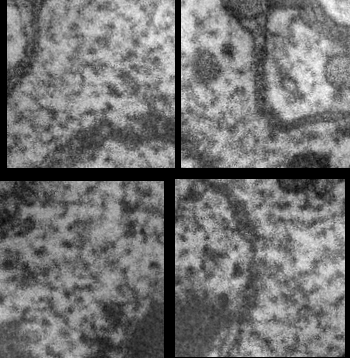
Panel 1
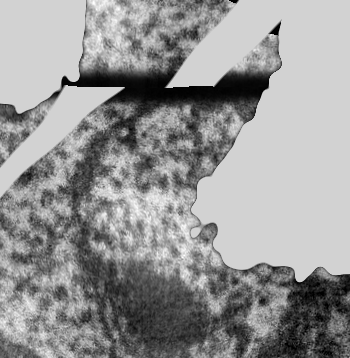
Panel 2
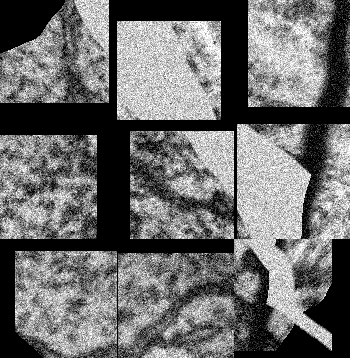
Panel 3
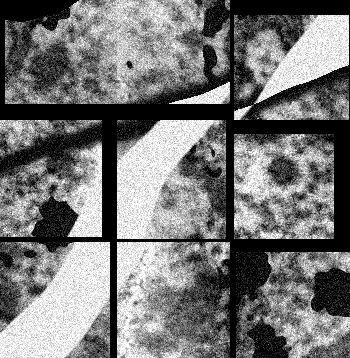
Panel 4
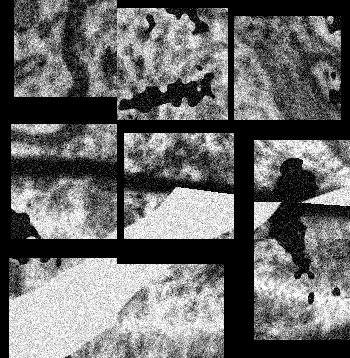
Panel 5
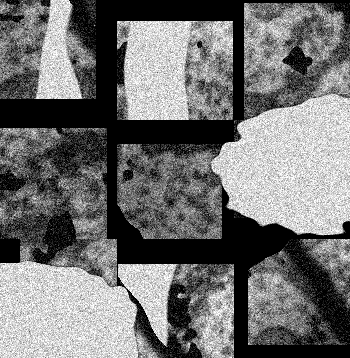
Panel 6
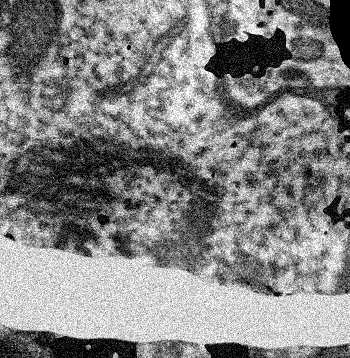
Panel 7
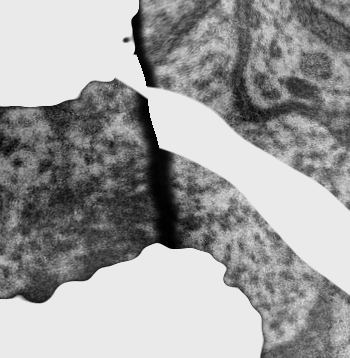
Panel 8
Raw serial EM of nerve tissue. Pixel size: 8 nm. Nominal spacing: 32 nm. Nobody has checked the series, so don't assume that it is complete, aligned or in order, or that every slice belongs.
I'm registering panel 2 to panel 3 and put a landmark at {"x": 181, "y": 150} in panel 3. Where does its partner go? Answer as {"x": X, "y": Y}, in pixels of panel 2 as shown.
{"x": 188, "y": 166}

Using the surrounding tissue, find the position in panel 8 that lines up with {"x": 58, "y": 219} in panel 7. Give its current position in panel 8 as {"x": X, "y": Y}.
{"x": 74, "y": 253}

